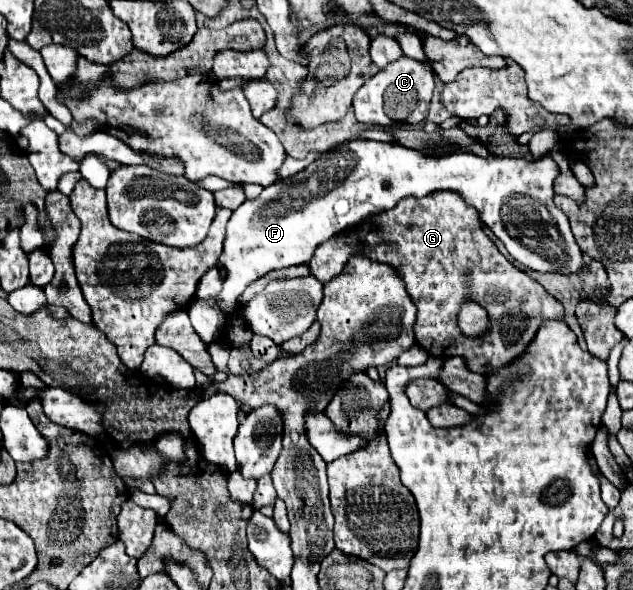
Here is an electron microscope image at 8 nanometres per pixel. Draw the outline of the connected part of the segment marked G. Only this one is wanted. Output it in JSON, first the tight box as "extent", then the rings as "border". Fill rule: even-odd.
{"extent":[310,191,564,373],"border":[[[432,191],[430,195],[420,199],[418,197],[400,199],[398,205],[394,205],[390,211],[372,215],[370,219],[364,219],[362,223],[354,225],[354,229],[348,235],[336,235],[326,243],[320,243],[310,261],[310,271],[320,283],[326,285],[334,275],[338,275],[344,269],[348,259],[358,253],[378,263],[394,267],[396,273],[404,279],[406,293],[410,295],[410,299],[418,309],[414,321],[416,345],[420,345],[430,357],[440,359],[462,357],[466,367],[470,367],[470,371],[474,373],[494,371],[510,363],[510,359],[520,355],[530,345],[530,339],[536,335],[542,321],[562,319],[564,313],[562,303],[556,303],[556,299],[548,295],[542,285],[538,285],[524,271],[516,269],[510,261],[506,261],[506,257],[482,231],[482,223],[478,219],[478,213],[474,213],[474,207],[470,207],[458,191]],[[468,299],[488,309],[490,331],[486,331],[484,335],[468,337],[458,327],[456,317],[460,305],[466,303]]]}

